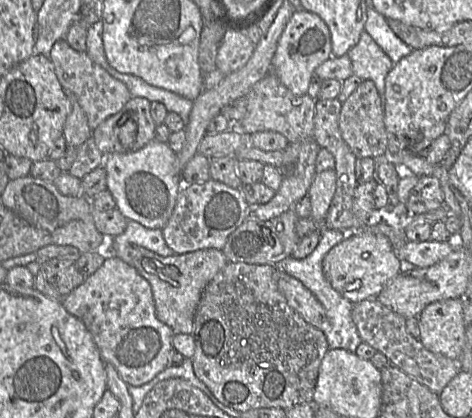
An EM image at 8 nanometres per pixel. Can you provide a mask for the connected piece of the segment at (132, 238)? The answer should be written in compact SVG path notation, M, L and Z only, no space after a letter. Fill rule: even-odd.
M129 220L125 231L113 238L107 238L108 243L104 249L110 253L112 244L133 244L157 253L163 257L174 255L174 251L167 245L162 229L150 229L142 224Z

